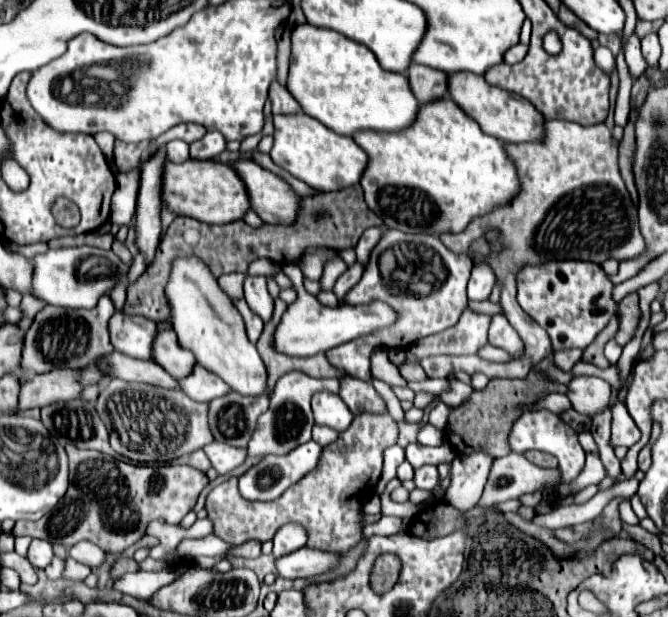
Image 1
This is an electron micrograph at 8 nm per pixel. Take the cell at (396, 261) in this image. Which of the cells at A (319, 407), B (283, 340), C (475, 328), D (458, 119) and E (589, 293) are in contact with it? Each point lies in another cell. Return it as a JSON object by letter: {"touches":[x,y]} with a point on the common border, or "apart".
{"A":"apart","B":{"touches":[371,332]},"C":{"touches":[438,332]},"D":{"touches":[414,233]},"E":"apart"}

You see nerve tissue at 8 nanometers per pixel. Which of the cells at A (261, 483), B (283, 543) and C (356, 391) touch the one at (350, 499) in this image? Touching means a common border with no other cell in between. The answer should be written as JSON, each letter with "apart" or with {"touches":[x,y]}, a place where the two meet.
{"A":{"touches":[284,491]},"B":{"touches":[296,522]},"C":{"touches":[370,412]}}

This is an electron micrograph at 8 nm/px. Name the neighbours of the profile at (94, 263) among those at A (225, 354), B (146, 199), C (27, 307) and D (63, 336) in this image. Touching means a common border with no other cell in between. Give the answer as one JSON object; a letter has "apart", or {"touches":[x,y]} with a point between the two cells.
{"A":"apart","B":"apart","C":{"touches":[39,298]},"D":{"touches":[77,308]}}

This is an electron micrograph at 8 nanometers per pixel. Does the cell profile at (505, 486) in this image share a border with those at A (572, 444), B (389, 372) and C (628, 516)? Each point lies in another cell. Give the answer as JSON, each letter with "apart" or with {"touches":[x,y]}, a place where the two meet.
{"A":{"touches":[561,473]},"B":"apart","C":"apart"}

